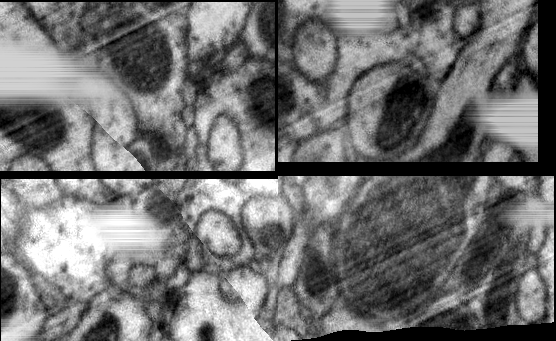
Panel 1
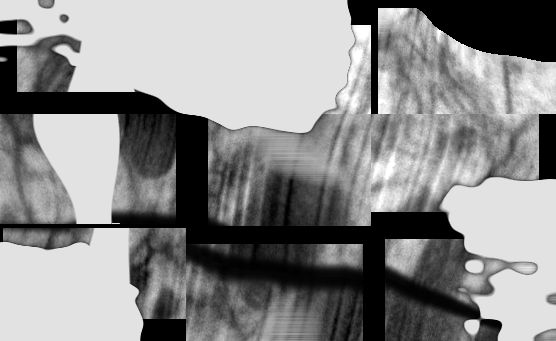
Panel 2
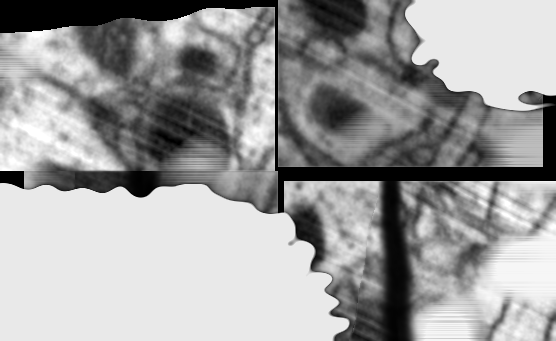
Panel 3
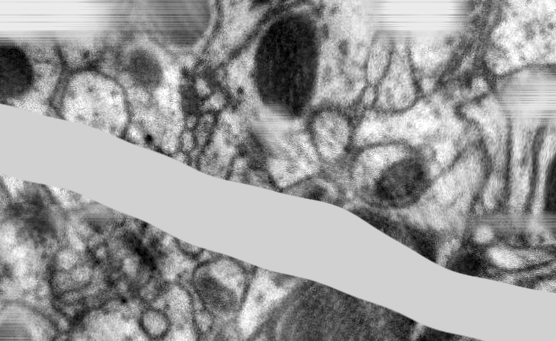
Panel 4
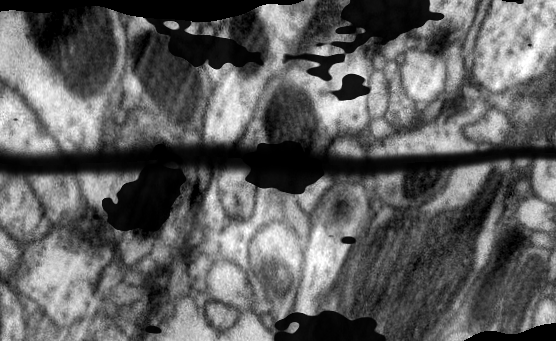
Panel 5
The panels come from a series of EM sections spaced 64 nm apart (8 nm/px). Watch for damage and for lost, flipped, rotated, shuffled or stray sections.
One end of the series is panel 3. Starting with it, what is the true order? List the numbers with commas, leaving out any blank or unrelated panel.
3, 2, 1, 5, 4

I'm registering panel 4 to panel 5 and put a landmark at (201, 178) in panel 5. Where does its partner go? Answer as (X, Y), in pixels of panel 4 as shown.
(181, 147)

